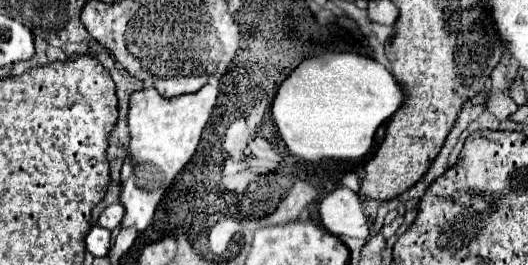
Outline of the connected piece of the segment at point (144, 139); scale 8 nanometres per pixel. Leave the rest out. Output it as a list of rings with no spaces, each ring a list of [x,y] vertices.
[[[214,77],[200,91],[170,99],[160,97],[154,87],[134,91],[130,95],[130,147],[120,171],[120,203],[124,205],[126,213],[120,227],[134,227],[144,231],[150,225],[154,209],[160,203],[164,191],[195,154],[204,127],[216,105],[216,97],[218,79]]]

